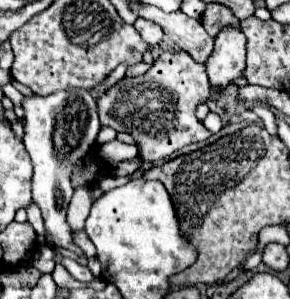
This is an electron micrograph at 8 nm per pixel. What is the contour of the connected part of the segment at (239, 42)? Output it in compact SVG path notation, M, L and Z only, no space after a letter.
M222 30L216 36L216 46L212 56L206 62L206 72L208 72L208 80L212 88L226 88L228 84L232 84L234 80L242 78L242 70L246 68L246 38L242 32L238 30Z

